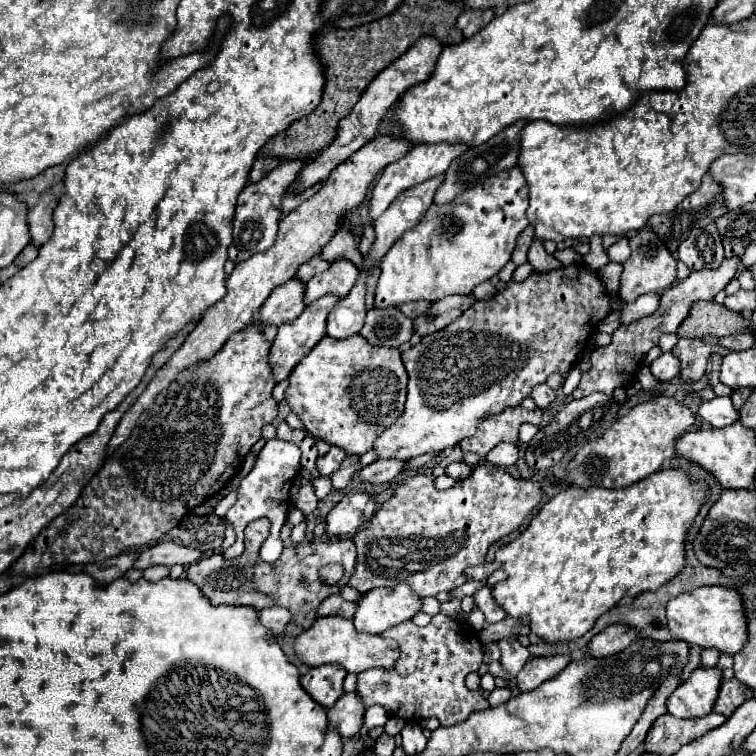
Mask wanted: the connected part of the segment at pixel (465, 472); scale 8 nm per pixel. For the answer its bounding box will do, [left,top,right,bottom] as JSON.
[444,463,472,481]

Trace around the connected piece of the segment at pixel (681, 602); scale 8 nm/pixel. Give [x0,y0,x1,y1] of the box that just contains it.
[666,585,746,653]

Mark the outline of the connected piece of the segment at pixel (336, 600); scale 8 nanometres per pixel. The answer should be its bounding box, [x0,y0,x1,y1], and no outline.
[318,595,354,619]

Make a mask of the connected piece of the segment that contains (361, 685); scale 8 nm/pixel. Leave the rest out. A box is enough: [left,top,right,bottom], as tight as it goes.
[356,613,490,727]

